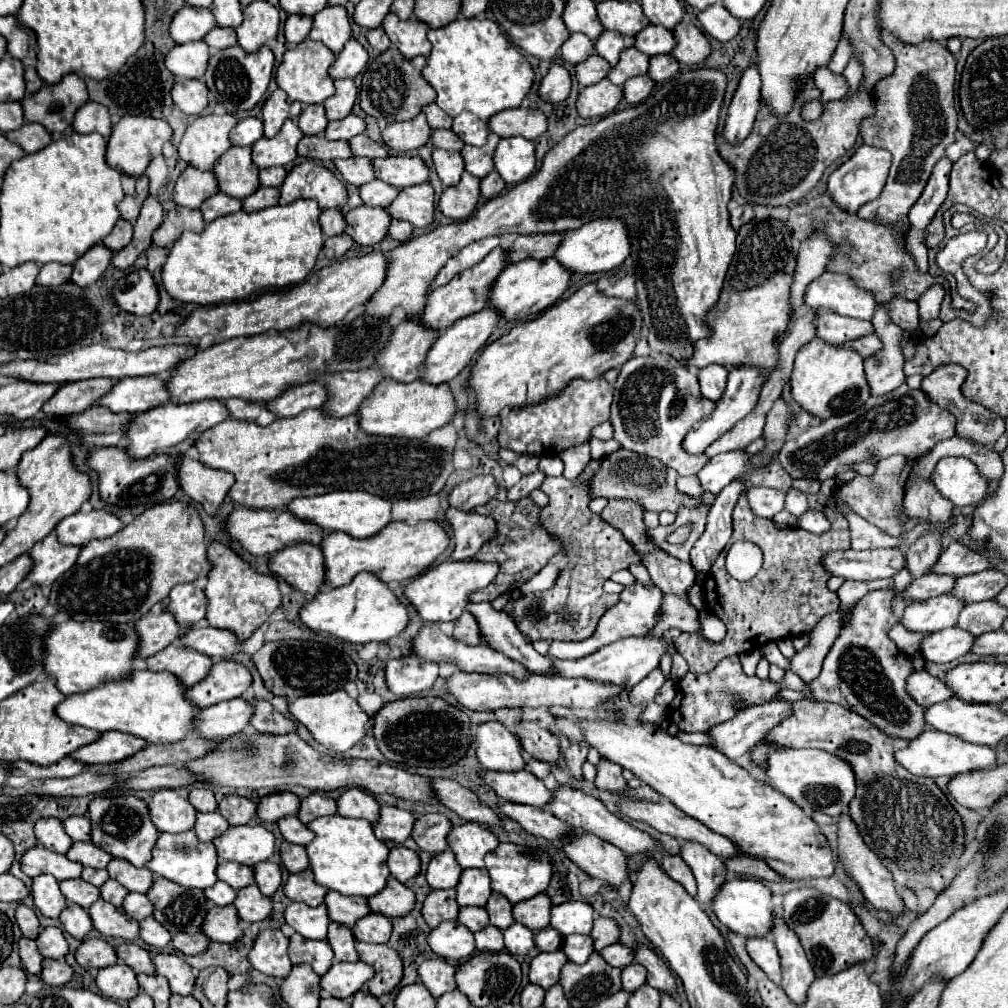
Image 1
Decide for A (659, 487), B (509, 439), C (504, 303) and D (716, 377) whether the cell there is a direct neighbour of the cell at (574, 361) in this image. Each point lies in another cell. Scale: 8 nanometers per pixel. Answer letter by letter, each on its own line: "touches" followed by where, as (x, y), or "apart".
A: apart
B: touches (554, 393)
C: touches (541, 312)
D: apart

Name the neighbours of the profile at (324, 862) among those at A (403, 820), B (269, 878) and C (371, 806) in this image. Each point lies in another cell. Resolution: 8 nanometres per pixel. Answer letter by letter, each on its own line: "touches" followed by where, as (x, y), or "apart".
A: touches (377, 837)
B: apart
C: touches (355, 817)

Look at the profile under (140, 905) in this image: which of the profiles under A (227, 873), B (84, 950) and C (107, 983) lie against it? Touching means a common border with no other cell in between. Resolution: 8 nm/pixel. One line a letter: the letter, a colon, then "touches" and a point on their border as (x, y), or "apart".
A: apart
B: apart
C: apart

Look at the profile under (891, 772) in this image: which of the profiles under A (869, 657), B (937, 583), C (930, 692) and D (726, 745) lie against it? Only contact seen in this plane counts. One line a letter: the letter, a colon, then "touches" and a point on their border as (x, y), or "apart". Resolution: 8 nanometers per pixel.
A: touches (861, 717)
B: apart
C: apart
D: touches (780, 721)

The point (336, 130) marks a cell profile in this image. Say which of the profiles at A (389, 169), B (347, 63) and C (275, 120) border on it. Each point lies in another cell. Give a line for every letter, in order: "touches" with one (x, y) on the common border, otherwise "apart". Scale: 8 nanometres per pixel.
A: apart
B: apart
C: apart

